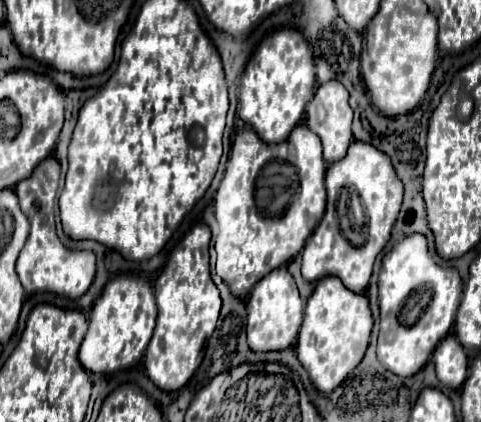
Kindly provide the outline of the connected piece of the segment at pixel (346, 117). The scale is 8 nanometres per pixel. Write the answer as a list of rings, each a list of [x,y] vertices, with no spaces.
[[[329,80],[325,84],[315,86],[315,96],[307,104],[307,118],[305,124],[321,138],[323,142],[323,158],[327,164],[333,164],[341,160],[353,142],[353,132],[351,132],[351,120],[353,120],[353,108],[349,106],[349,92],[345,86],[337,80]]]

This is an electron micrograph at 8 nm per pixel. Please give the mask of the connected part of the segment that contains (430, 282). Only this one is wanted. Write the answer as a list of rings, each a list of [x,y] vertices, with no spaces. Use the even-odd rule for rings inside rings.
[[[421,234],[405,236],[391,252],[383,256],[381,272],[379,272],[379,306],[381,306],[381,330],[377,340],[377,358],[379,362],[397,376],[413,376],[419,372],[433,348],[451,332],[455,322],[455,312],[463,294],[463,280],[457,268],[441,268],[429,254],[427,238]],[[417,288],[429,288],[431,300],[413,326],[403,326],[399,322],[399,312],[409,298],[409,294]]]

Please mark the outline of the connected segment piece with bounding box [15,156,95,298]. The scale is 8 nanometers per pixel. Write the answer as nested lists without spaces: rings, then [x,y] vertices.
[[[55,156],[45,158],[29,178],[15,186],[21,210],[29,218],[31,230],[27,242],[17,258],[17,274],[27,294],[55,292],[67,298],[79,298],[85,294],[95,278],[95,254],[91,250],[71,250],[63,246],[55,228],[55,194],[59,186],[59,162]]]

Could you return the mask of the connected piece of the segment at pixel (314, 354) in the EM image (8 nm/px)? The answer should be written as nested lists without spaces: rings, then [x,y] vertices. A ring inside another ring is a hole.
[[[323,276],[317,280],[315,290],[307,300],[303,326],[297,338],[297,358],[309,372],[309,378],[317,390],[325,394],[333,392],[361,362],[369,344],[371,328],[373,318],[365,294],[347,290],[337,276]]]

